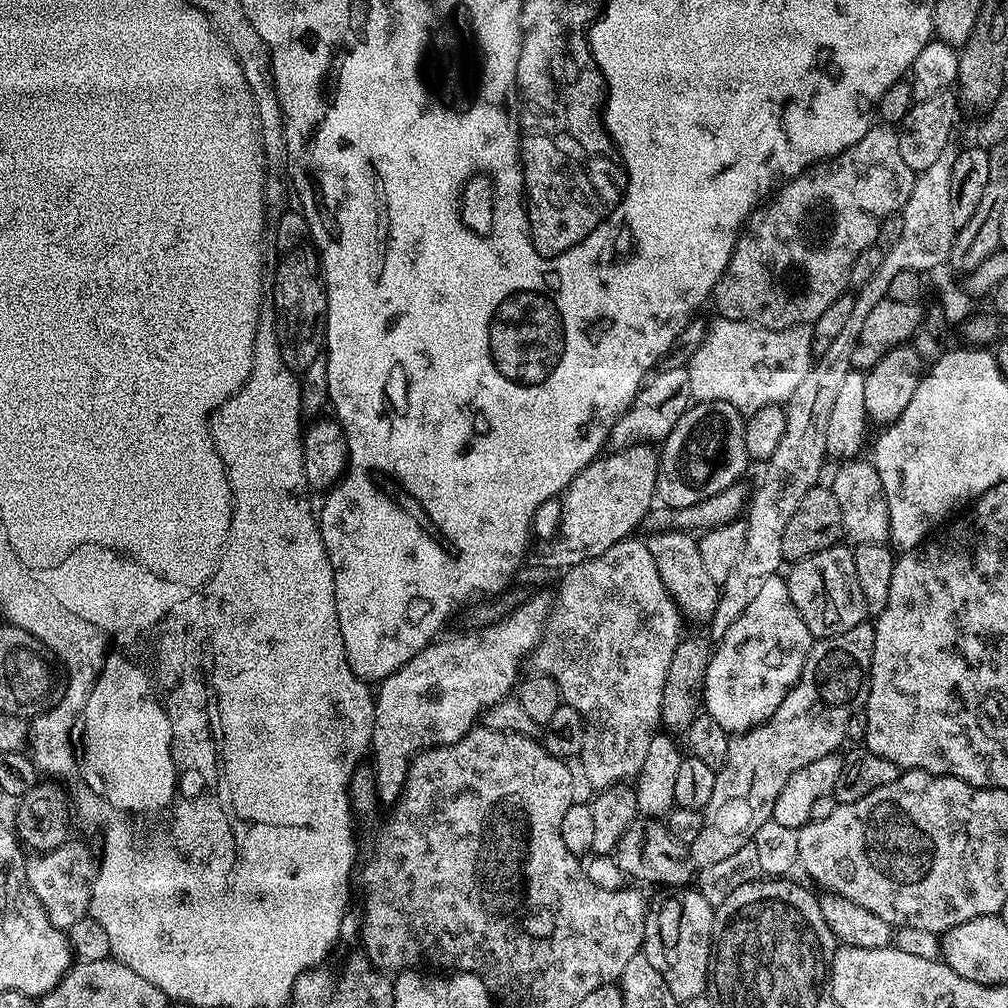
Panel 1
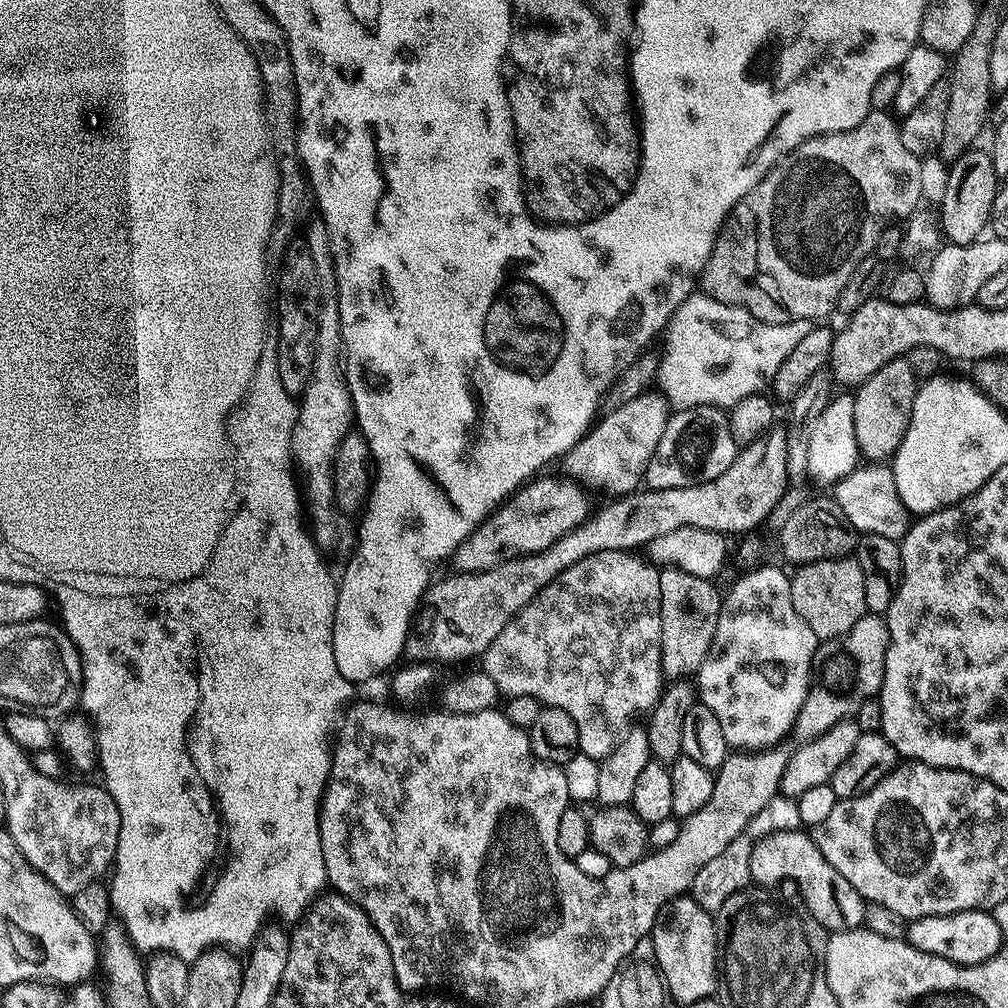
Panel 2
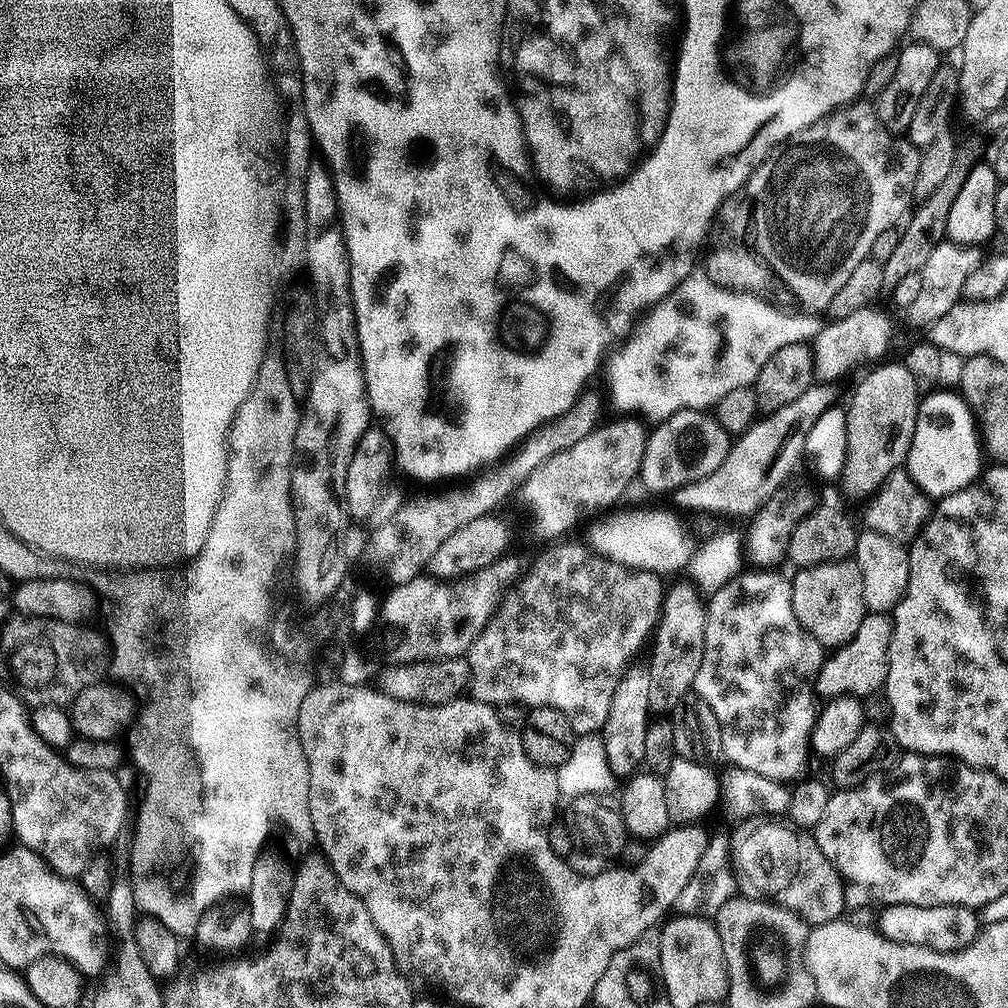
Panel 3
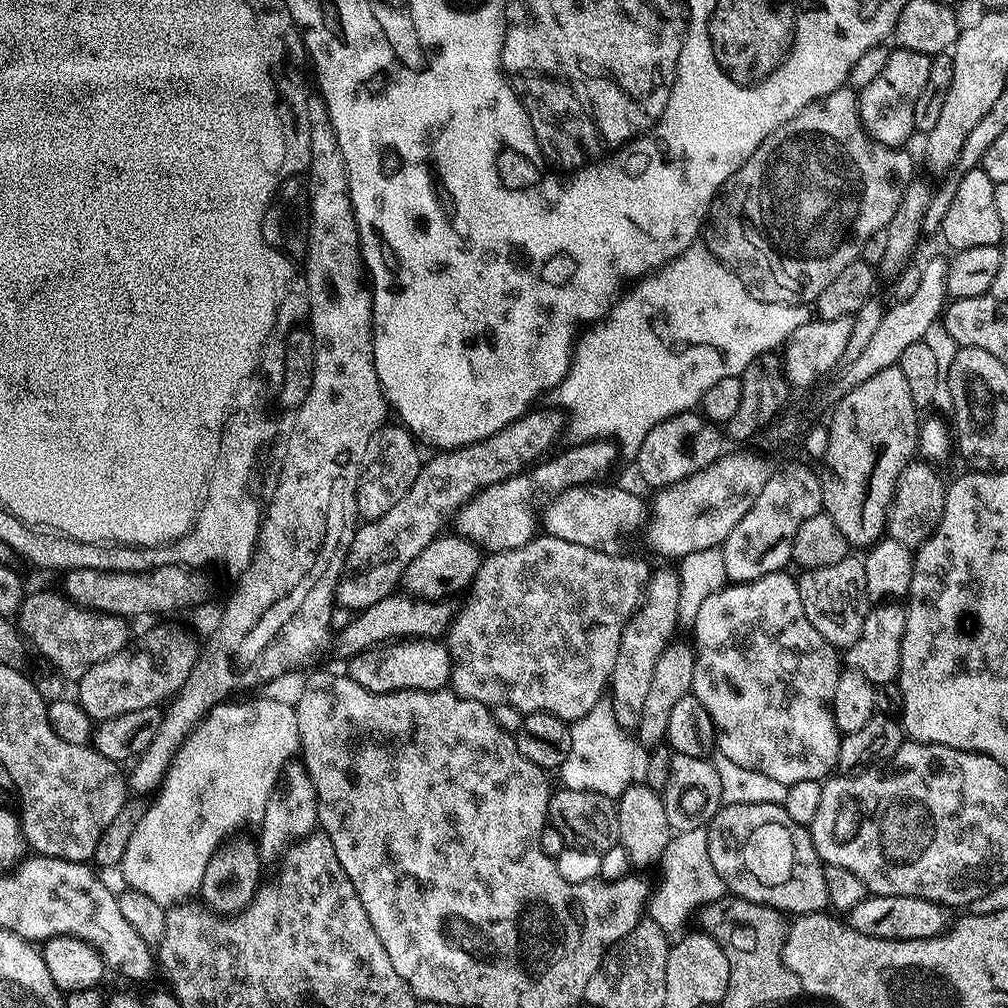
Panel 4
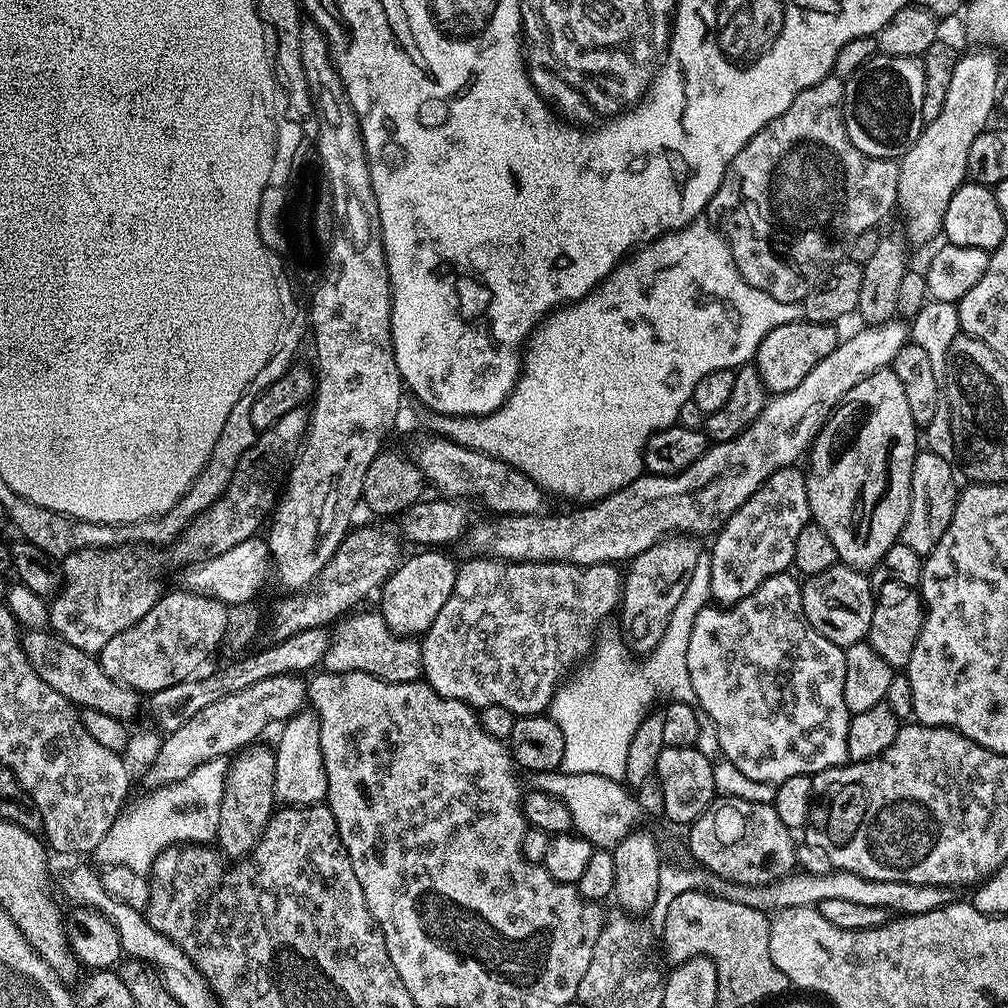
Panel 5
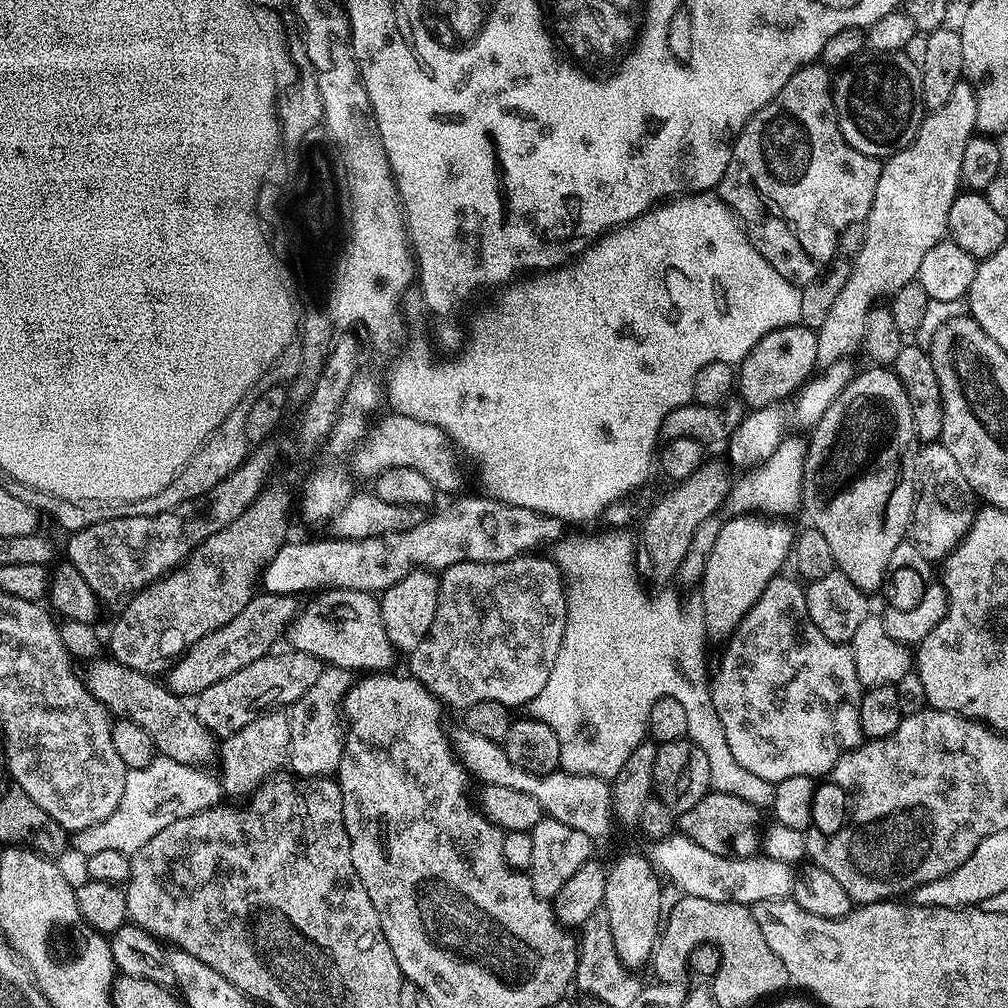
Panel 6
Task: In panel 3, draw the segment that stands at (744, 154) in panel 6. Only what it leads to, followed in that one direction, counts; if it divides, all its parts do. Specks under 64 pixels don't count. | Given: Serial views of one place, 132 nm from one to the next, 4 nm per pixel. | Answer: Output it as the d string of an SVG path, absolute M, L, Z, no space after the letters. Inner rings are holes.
M853 102L844 105L843 108L837 108L835 112L824 116L818 122L806 126L806 130L802 130L785 140L780 147L773 148L772 153L752 171L747 182L733 196L726 197L720 203L716 219L710 229L710 243L707 245L707 248L709 247L708 257L704 260L703 268L703 271L713 282L721 284L724 288L747 290L749 293L756 294L761 291L760 271L765 268L774 279L781 280L788 287L789 294L800 303L797 305L803 311L809 314L823 313L830 306L834 294L838 294L838 289L850 279L850 273L858 267L858 262L871 257L872 247L878 234L882 234L882 230L896 228L899 225L899 220L903 221L909 215L914 204L912 191L914 190L914 178L918 178L921 149L909 144L907 139L894 138L893 133L887 132L882 126L882 122L876 117L875 107L871 103L860 103Z

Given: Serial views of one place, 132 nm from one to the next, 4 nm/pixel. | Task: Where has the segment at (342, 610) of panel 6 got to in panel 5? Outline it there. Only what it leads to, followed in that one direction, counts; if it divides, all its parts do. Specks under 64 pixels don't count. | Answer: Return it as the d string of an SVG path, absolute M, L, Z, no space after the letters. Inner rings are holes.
M356 610L343 617L331 629L330 643L324 654L323 667L330 672L365 672L390 682L414 682L424 675L420 640L397 636L386 626L379 611Z

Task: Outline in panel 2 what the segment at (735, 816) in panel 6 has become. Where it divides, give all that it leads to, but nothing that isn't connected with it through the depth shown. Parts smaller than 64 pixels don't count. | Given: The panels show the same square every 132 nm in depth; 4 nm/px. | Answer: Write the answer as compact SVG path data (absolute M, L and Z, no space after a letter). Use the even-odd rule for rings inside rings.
M768 830L761 840L759 838L753 843L750 854L751 883L772 888L783 880L793 880L809 914L822 927L828 928L829 933L861 927L866 907L864 897L856 893L854 886L850 886L850 882L846 882L846 878L842 878L842 874L838 874L826 858L822 858L822 850L818 850L815 839L807 831L799 831Z

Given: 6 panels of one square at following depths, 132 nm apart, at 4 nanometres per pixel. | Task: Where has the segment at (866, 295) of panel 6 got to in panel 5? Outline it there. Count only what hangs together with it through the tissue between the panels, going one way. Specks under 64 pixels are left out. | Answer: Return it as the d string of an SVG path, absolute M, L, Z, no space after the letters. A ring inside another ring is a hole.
M972 51L976 52L961 55L956 61L946 102L942 102L942 114L925 123L914 146L910 146L908 153L898 161L896 208L904 215L903 235L916 244L924 244L941 235L946 206L950 206L950 198L954 198L968 175L970 146L974 138L989 127L992 108L994 112L998 104L996 60L992 56L983 56L980 53L983 51Z

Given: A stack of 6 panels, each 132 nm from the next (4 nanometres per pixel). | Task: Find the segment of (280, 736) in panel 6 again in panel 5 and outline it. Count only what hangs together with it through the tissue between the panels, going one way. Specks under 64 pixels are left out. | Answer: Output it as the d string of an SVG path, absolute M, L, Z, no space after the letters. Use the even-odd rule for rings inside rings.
M263 742L249 744L231 757L228 772L223 773L224 789L221 792L216 840L221 853L230 858L242 858L251 853L264 832L278 801L274 790L276 753Z

